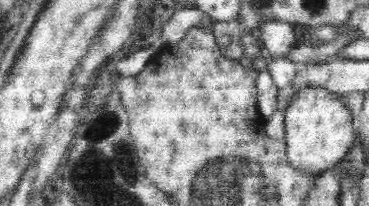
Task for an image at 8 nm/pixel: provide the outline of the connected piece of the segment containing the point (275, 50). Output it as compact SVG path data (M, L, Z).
M280 21L266 22L258 30L264 53L267 57L286 57L290 48L298 45L299 31L290 24Z

